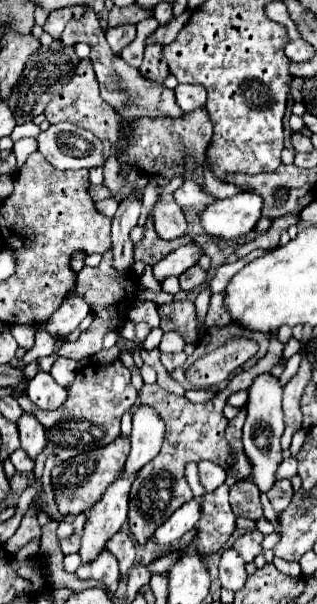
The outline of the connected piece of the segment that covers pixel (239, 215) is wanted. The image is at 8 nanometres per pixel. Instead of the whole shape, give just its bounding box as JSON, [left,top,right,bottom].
[201,193,263,239]

